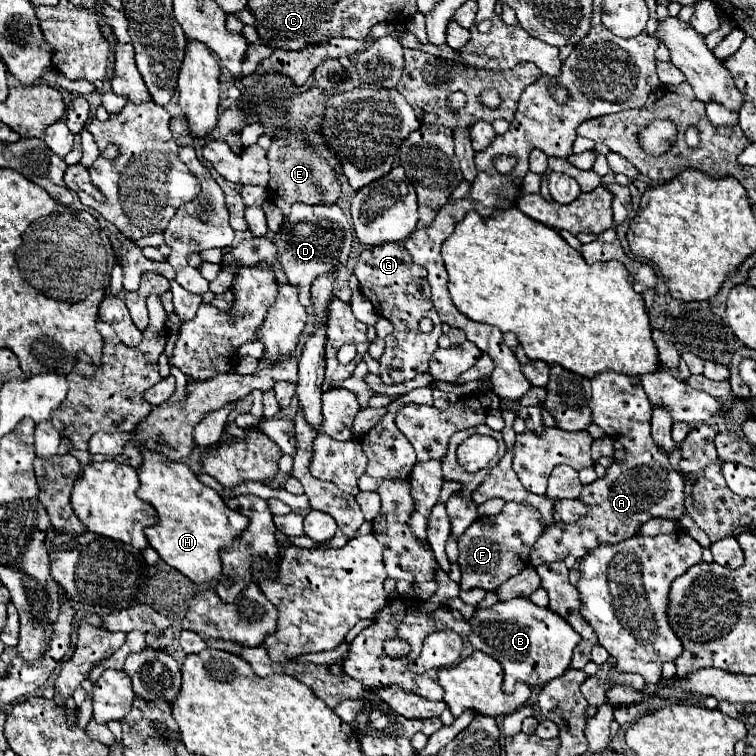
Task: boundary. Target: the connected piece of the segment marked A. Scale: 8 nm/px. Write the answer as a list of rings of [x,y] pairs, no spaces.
[[[603,371],[591,379],[593,395],[589,401],[591,419],[607,437],[617,439],[625,449],[623,465],[613,463],[603,479],[583,487],[581,501],[591,507],[589,517],[583,517],[579,525],[549,525],[543,535],[531,547],[529,563],[533,567],[551,561],[563,561],[567,555],[581,559],[599,545],[613,545],[639,533],[639,527],[653,517],[679,519],[683,507],[683,475],[675,473],[669,465],[669,457],[651,441],[651,403],[643,393],[637,377],[627,377],[611,371]]]

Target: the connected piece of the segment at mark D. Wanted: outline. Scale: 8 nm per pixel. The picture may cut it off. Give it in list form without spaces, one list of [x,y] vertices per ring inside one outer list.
[[[295,203],[291,215],[287,217],[287,225],[279,233],[275,233],[273,243],[279,249],[279,261],[293,285],[299,287],[299,301],[303,307],[311,305],[311,281],[329,271],[337,271],[347,263],[351,253],[351,225],[339,205],[303,205]]]

